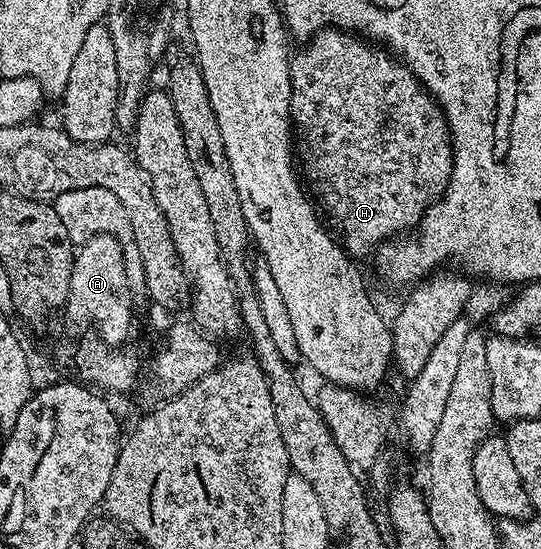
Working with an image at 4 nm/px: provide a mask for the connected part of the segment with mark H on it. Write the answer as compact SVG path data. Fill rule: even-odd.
M345 29L317 31L299 47L302 48L295 55L293 52L289 56L289 60L290 84L292 85L290 117L292 131L296 136L296 159L300 164L301 178L304 180L313 202L320 208L321 214L329 220L332 227L332 222L334 222L335 228L333 227L333 230L340 236L340 242L346 248L347 255L351 257L359 257L358 255L373 256L378 247L386 240L401 236L403 233L417 228L423 213L430 208L431 203L440 199L442 194L446 192L454 164L454 147L450 144L450 126L446 123L439 103L429 95L421 81L408 70L406 64L401 59L391 55L389 50L383 49L381 46Z

